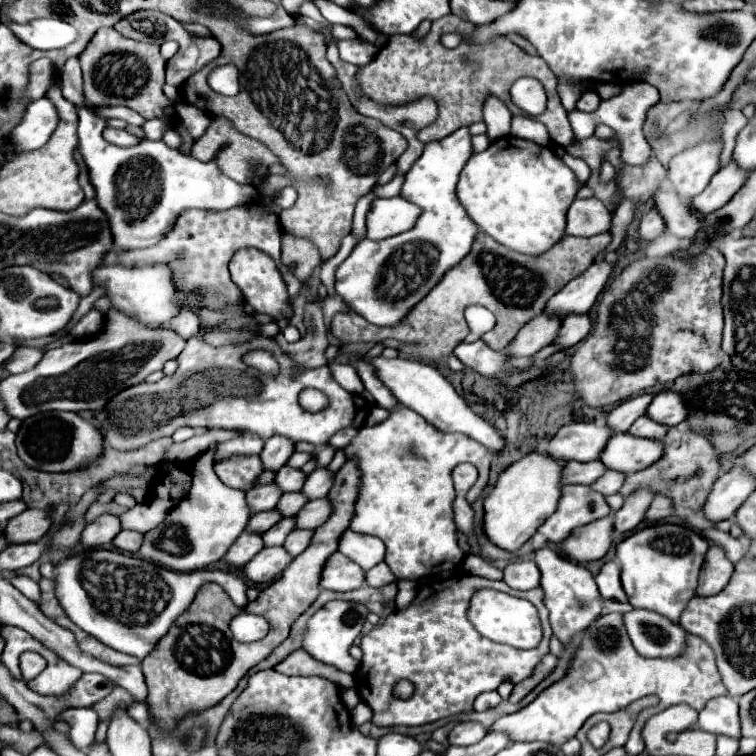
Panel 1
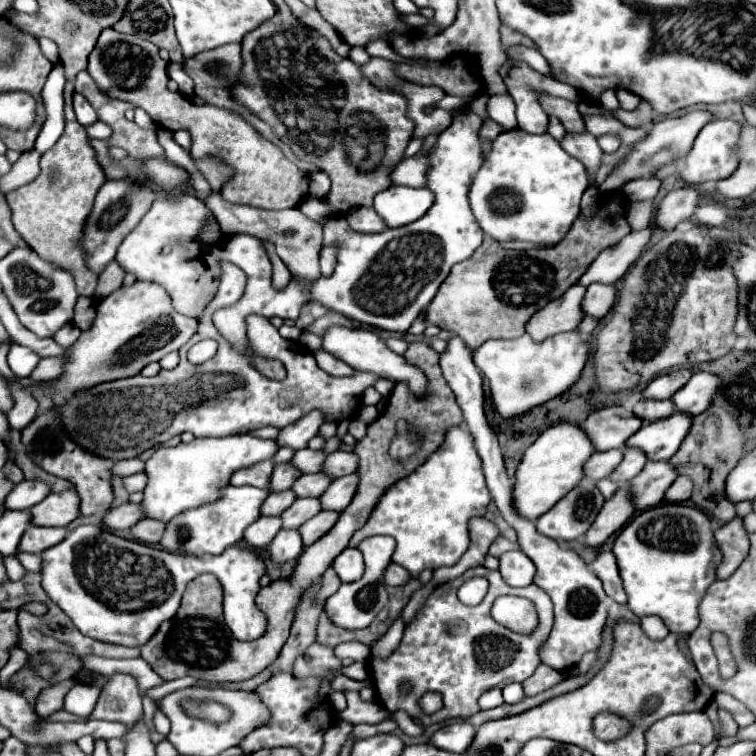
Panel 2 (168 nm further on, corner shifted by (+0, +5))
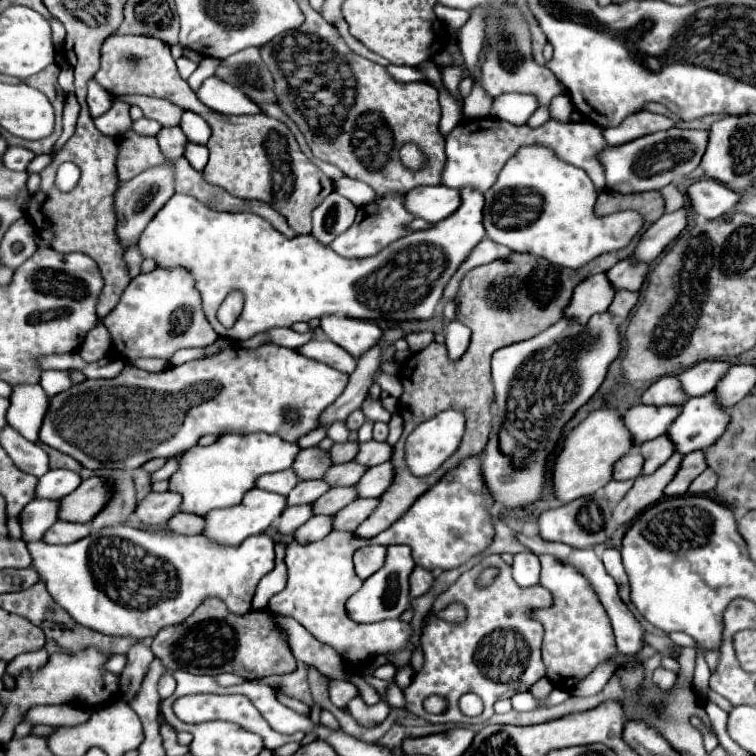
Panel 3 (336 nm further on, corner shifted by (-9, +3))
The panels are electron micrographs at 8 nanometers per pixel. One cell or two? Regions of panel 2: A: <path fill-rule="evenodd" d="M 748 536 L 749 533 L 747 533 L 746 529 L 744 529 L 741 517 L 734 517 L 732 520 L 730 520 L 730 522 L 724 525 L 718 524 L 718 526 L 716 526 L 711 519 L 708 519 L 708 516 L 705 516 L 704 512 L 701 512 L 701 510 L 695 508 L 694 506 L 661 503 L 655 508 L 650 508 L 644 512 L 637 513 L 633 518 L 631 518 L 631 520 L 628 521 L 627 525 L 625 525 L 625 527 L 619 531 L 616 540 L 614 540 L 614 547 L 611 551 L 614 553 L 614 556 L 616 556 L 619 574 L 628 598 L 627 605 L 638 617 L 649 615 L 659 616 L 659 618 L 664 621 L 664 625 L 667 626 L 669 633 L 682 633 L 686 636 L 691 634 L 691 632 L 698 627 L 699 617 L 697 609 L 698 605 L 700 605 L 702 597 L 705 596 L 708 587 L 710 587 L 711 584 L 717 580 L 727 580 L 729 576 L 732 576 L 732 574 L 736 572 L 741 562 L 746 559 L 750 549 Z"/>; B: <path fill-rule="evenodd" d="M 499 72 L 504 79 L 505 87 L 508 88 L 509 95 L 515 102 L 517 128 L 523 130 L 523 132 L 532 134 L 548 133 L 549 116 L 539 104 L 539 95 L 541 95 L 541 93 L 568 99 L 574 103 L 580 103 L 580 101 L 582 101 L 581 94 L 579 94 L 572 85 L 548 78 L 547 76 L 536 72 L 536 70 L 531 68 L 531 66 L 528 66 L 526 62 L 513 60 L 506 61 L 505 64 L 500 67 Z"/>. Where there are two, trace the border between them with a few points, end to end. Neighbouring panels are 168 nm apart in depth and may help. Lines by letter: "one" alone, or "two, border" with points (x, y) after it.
A: two, border (716, 526), (713, 538), (720, 553), (714, 570), (717, 579)
B: one

